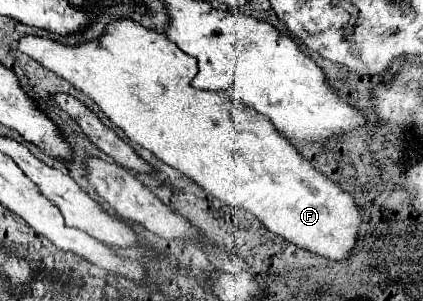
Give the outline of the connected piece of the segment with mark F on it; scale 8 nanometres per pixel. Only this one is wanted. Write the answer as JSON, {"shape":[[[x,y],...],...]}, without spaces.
{"shape":[[[123,17],[107,23],[105,33],[93,41],[65,45],[47,37],[23,35],[17,41],[17,49],[41,63],[45,69],[69,81],[89,99],[93,99],[99,109],[127,133],[131,141],[139,143],[157,159],[193,179],[209,195],[217,197],[229,207],[245,207],[245,211],[253,213],[265,227],[269,227],[271,233],[281,235],[297,247],[309,249],[333,261],[347,259],[351,255],[357,227],[363,219],[363,213],[357,209],[353,197],[341,191],[319,171],[315,171],[315,167],[279,135],[279,131],[265,115],[239,101],[229,99],[225,91],[195,89],[191,85],[193,77],[197,75],[195,57],[183,53],[167,37],[159,35],[157,31],[145,29],[129,17]]]}

